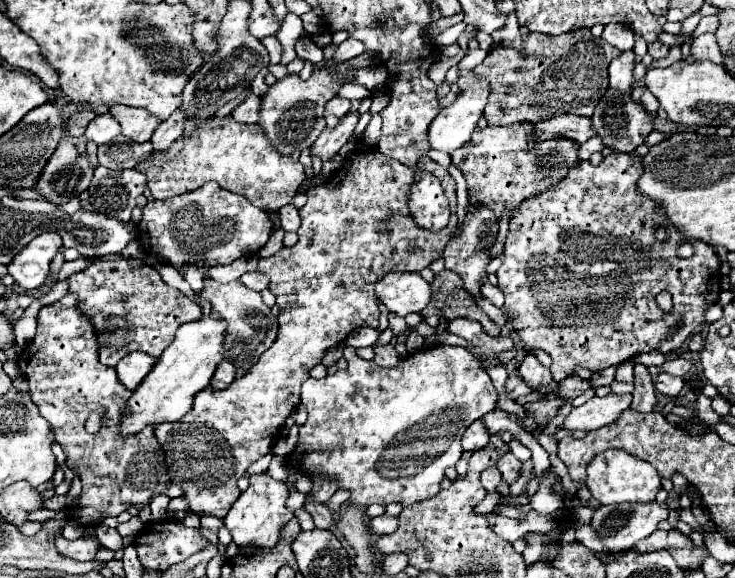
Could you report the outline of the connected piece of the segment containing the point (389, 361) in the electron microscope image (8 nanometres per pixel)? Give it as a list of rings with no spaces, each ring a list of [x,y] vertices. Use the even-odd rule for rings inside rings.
[[[384,345],[384,347],[376,347],[376,357],[374,363],[378,363],[380,367],[396,367],[396,363],[400,361],[400,355],[396,353],[396,349],[392,345]]]

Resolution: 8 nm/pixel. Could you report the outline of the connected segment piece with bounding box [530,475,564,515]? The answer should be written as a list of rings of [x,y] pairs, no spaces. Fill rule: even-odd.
[[[546,475],[546,477],[540,481],[538,493],[534,493],[534,495],[530,497],[532,509],[536,509],[536,511],[542,513],[542,515],[552,515],[556,509],[564,507],[564,503],[562,503],[556,495],[552,495],[550,489],[548,489],[554,479],[556,479],[556,475]]]

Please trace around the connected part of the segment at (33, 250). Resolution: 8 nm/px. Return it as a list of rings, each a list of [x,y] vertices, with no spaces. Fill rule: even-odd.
[[[42,233],[22,247],[6,269],[24,289],[34,289],[46,281],[50,263],[60,247],[62,239],[58,233]]]

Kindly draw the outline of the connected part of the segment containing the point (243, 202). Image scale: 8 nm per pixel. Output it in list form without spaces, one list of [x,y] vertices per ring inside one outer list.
[[[214,181],[204,183],[196,191],[182,193],[182,195],[164,199],[164,201],[148,201],[148,205],[142,209],[142,213],[144,213],[144,217],[138,223],[138,239],[140,239],[142,247],[148,253],[158,255],[164,263],[168,263],[168,265],[172,265],[176,269],[182,267],[184,263],[194,263],[194,265],[202,267],[200,261],[204,261],[206,265],[232,263],[234,259],[250,255],[252,251],[256,253],[268,241],[268,237],[272,233],[272,221],[270,221],[270,215],[266,211],[254,207],[242,195],[222,189]]]

